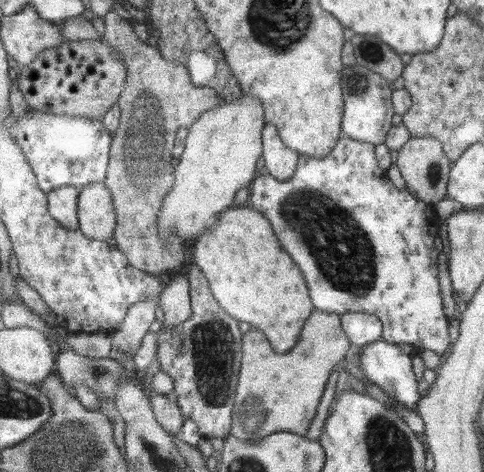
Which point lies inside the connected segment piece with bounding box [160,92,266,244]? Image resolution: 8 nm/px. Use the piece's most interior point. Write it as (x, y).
(222, 148)

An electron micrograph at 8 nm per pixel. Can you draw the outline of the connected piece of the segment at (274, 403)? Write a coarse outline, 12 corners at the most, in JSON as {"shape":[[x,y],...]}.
{"shape":[[314,309],[278,354],[244,334],[231,435],[306,435],[350,340]]}

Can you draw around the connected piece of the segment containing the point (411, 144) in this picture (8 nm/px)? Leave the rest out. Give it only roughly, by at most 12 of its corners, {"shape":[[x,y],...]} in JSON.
{"shape":[[411,136],[394,163],[428,204],[447,196],[452,164],[438,139]]}

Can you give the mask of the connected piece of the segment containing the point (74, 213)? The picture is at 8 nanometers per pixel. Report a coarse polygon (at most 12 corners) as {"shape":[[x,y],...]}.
{"shape":[[81,190],[49,192],[52,216],[66,228],[81,230]]}

